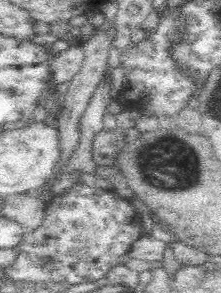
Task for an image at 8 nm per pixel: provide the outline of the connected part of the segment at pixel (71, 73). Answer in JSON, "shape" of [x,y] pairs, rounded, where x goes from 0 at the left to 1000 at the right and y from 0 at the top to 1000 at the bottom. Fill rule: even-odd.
{"shape":[[[321,143],[317,160],[226,195],[226,253],[235,280],[321,276],[367,242],[380,212],[380,171],[362,143]]]}

